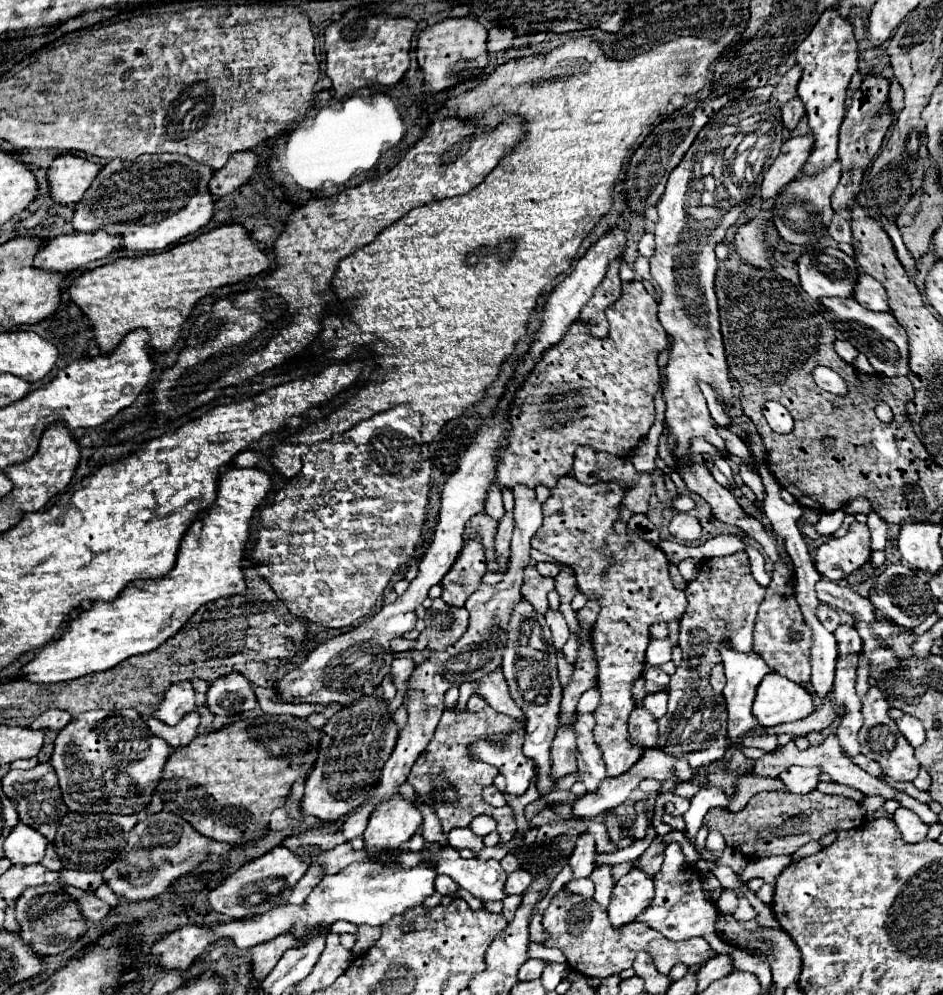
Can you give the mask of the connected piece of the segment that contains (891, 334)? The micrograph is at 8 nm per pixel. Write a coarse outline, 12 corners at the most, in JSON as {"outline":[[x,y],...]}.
{"outline":[[853,297],[819,301],[877,373],[907,375],[905,329]]}

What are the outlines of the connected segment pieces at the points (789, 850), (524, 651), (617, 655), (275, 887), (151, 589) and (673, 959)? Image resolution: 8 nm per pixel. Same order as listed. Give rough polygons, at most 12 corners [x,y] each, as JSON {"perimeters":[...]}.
{"perimeters":[[[757,793],[705,825],[747,859],[793,855],[811,839],[857,829],[853,799]],[[513,605],[501,671],[525,713],[523,751],[555,791],[561,683],[551,629]],[[561,477],[533,549],[601,607],[591,633],[609,777],[649,627],[681,619],[665,553],[613,529],[627,487]],[[275,847],[209,893],[231,919],[287,903],[311,863]],[[235,467],[171,573],[71,619],[19,675],[43,685],[157,649],[243,593],[265,471]],[[567,889],[543,913],[545,945],[585,977],[629,969],[639,951],[657,971],[715,955],[645,923],[613,927],[595,901]]]}

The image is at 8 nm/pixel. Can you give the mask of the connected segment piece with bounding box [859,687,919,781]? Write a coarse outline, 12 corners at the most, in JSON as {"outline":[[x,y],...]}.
{"outline":[[877,687],[863,699],[861,753],[883,775],[913,781],[913,747]]}

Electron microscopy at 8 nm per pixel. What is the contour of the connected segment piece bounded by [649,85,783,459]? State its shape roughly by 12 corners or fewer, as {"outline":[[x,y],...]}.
{"outline":[[773,85],[719,109],[671,173],[649,263],[673,337],[675,455],[733,407],[713,249],[779,155]]}

